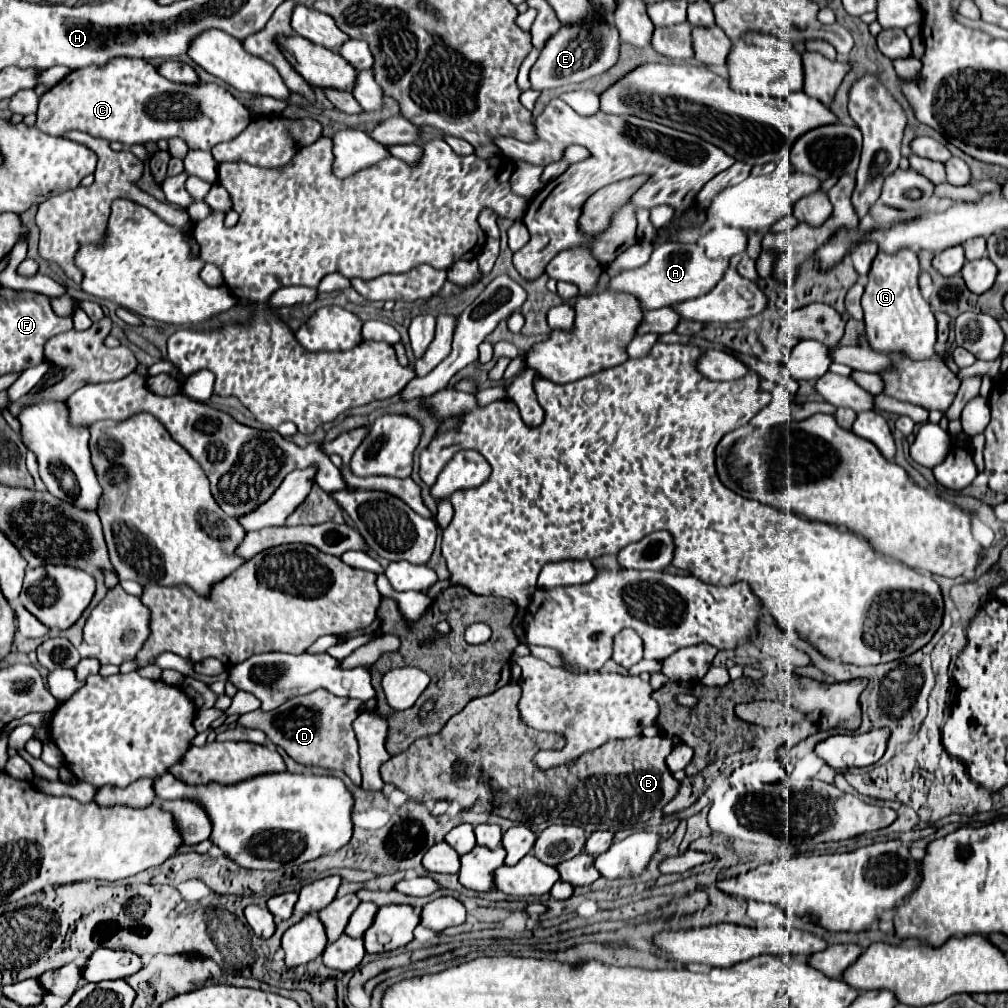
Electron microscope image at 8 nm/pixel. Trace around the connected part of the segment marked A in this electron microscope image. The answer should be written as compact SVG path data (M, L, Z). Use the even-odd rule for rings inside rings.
M663 243L663 245L655 247L651 259L643 267L615 275L609 283L609 287L617 289L617 291L633 293L641 301L641 307L645 311L661 309L661 307L677 305L687 299L705 295L707 291L711 291L711 287L715 287L715 283L719 283L719 279L723 279L727 267L729 267L727 259L709 259L705 255L705 247L701 243L687 243L687 245Z

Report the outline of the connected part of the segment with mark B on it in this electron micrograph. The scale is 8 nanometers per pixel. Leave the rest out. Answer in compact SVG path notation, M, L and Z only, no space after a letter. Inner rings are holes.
M509 683L499 691L473 699L461 713L453 715L447 725L429 737L421 737L411 743L411 747L391 757L381 765L381 779L385 783L395 785L403 793L407 793L413 801L457 801L463 809L471 809L481 805L485 811L495 813L499 817L517 821L517 823L557 823L557 825L599 825L607 831L623 829L623 813L625 813L625 829L639 827L639 823L647 823L655 811L663 809L679 789L679 781L667 769L665 757L671 753L673 743L669 737L631 737L607 741L601 747L551 769L539 769L533 765L533 755L543 749L565 747L565 737L559 733L543 733L535 731L527 723L521 721L517 703L521 699L521 687L517 683Z

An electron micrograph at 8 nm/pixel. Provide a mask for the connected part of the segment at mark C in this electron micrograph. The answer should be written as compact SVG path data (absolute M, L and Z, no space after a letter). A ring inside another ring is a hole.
M115 57L107 61L103 67L89 65L77 71L71 71L61 83L51 87L39 101L37 111L37 129L49 135L63 135L65 131L83 131L93 137L103 137L107 141L121 141L125 147L149 141L161 141L171 137L181 137L189 147L209 151L217 143L235 139L247 125L251 123L249 111L243 103L239 103L225 87L215 83L173 83L163 79L157 69L145 59L133 57Z

